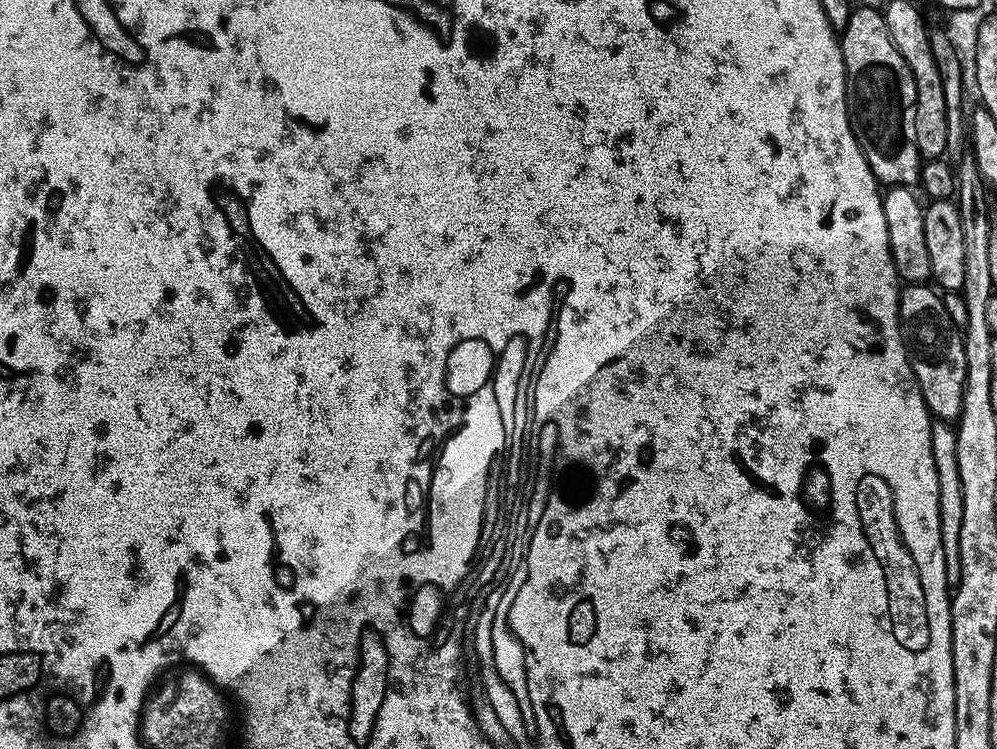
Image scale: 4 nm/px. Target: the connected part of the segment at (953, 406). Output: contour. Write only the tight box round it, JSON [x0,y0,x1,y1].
[900,283,966,422]

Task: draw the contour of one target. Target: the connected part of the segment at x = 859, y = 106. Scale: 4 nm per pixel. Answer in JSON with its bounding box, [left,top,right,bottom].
[839,7,922,188]

